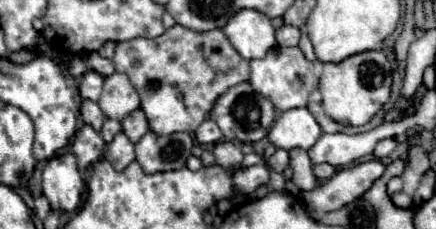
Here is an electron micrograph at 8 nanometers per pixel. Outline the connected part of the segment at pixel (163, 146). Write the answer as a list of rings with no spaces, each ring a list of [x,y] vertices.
[[[148,131],[136,143],[136,161],[144,173],[176,171],[186,167],[186,161],[192,155],[192,145],[194,141],[188,133],[172,133],[168,137],[160,137]]]

